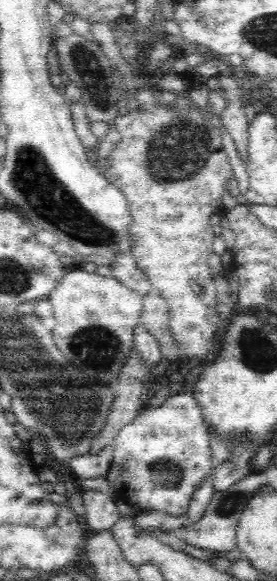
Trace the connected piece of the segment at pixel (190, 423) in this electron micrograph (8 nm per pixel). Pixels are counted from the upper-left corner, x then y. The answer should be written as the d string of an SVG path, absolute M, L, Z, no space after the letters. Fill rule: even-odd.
M185 390L170 395L159 407L145 407L115 436L113 460L106 479L117 501L126 501L140 512L160 511L167 515L186 515L195 487L212 475L214 465L209 448L208 427L203 421L194 395Z

